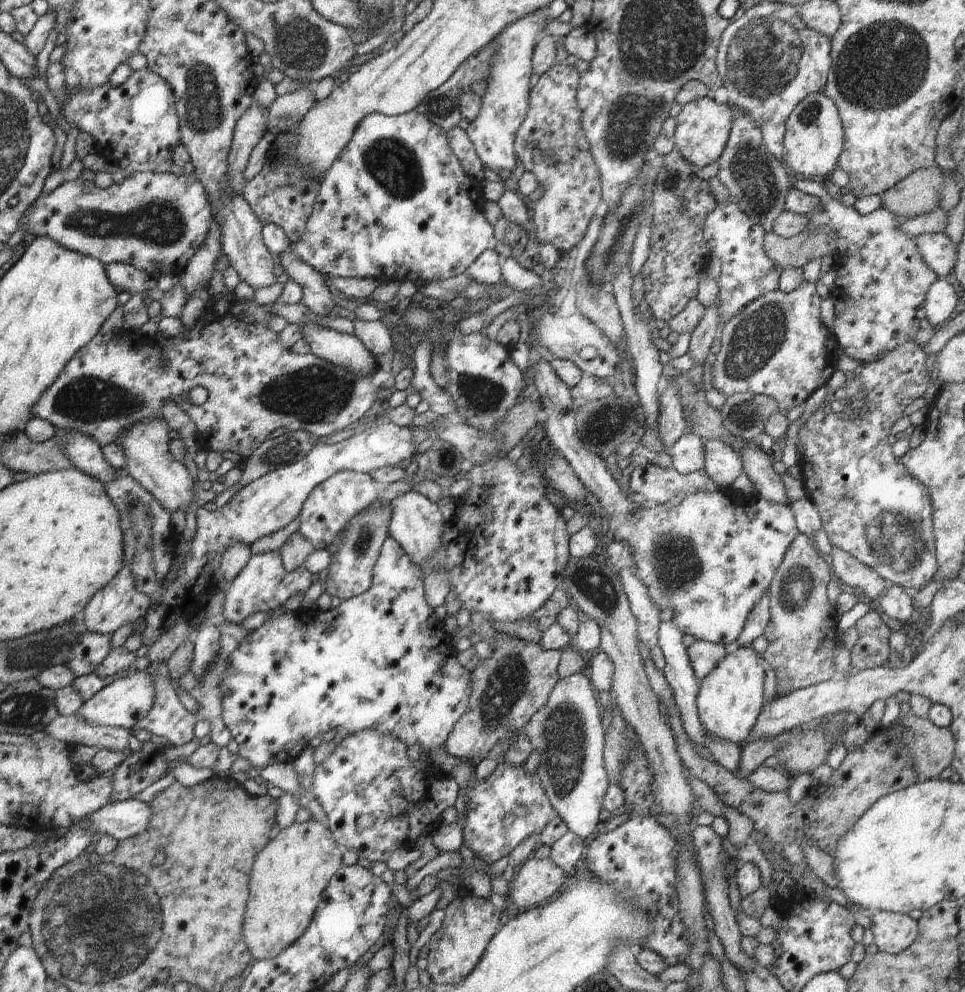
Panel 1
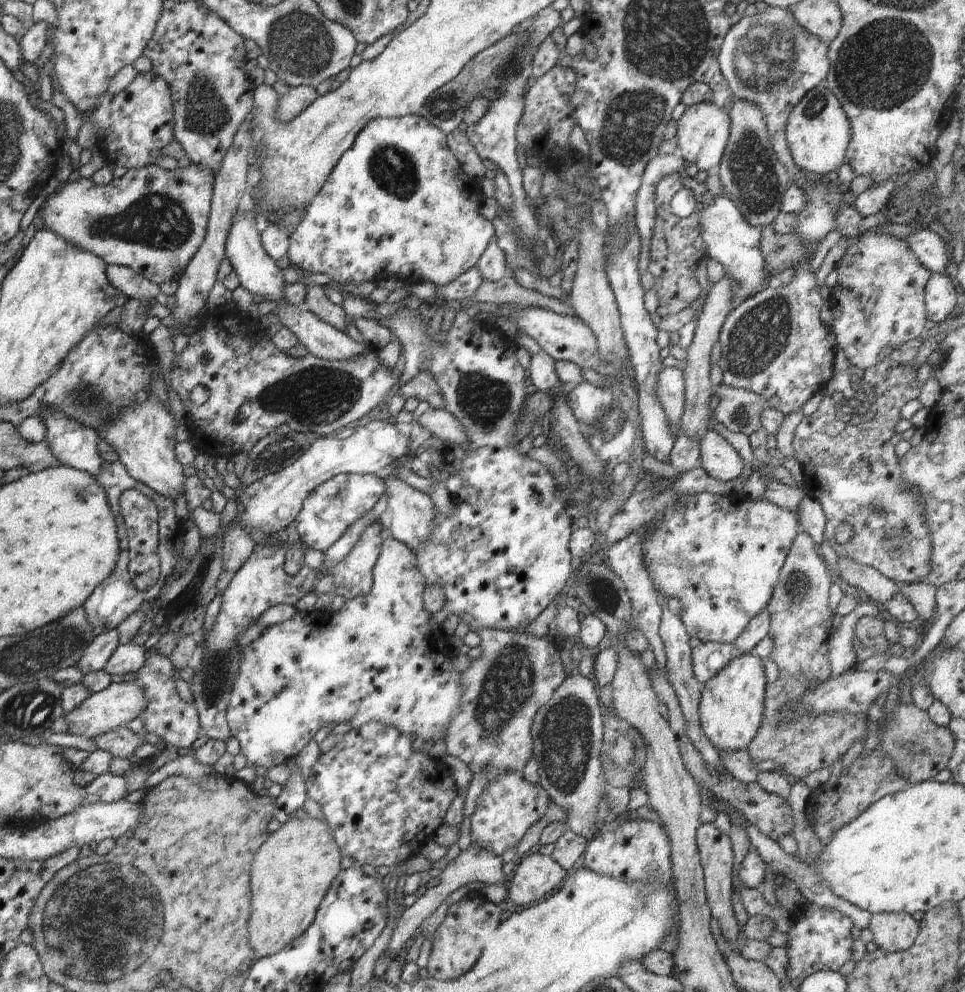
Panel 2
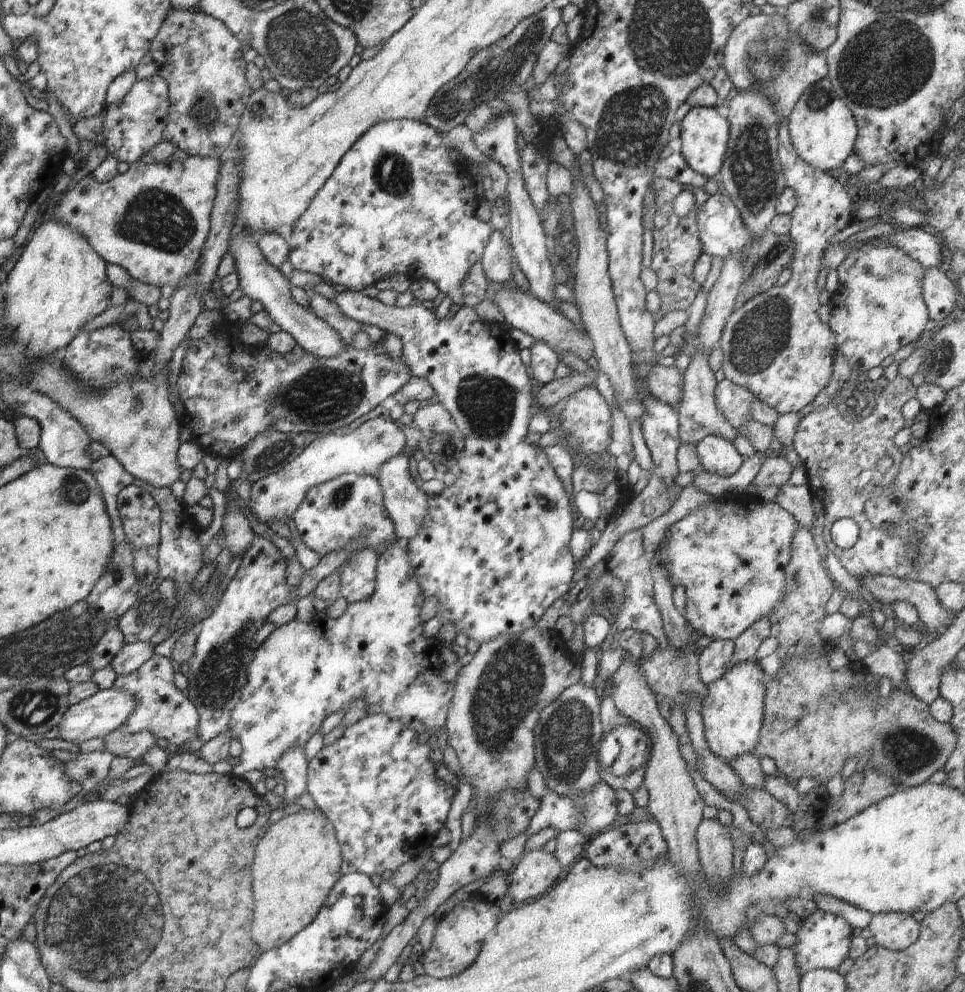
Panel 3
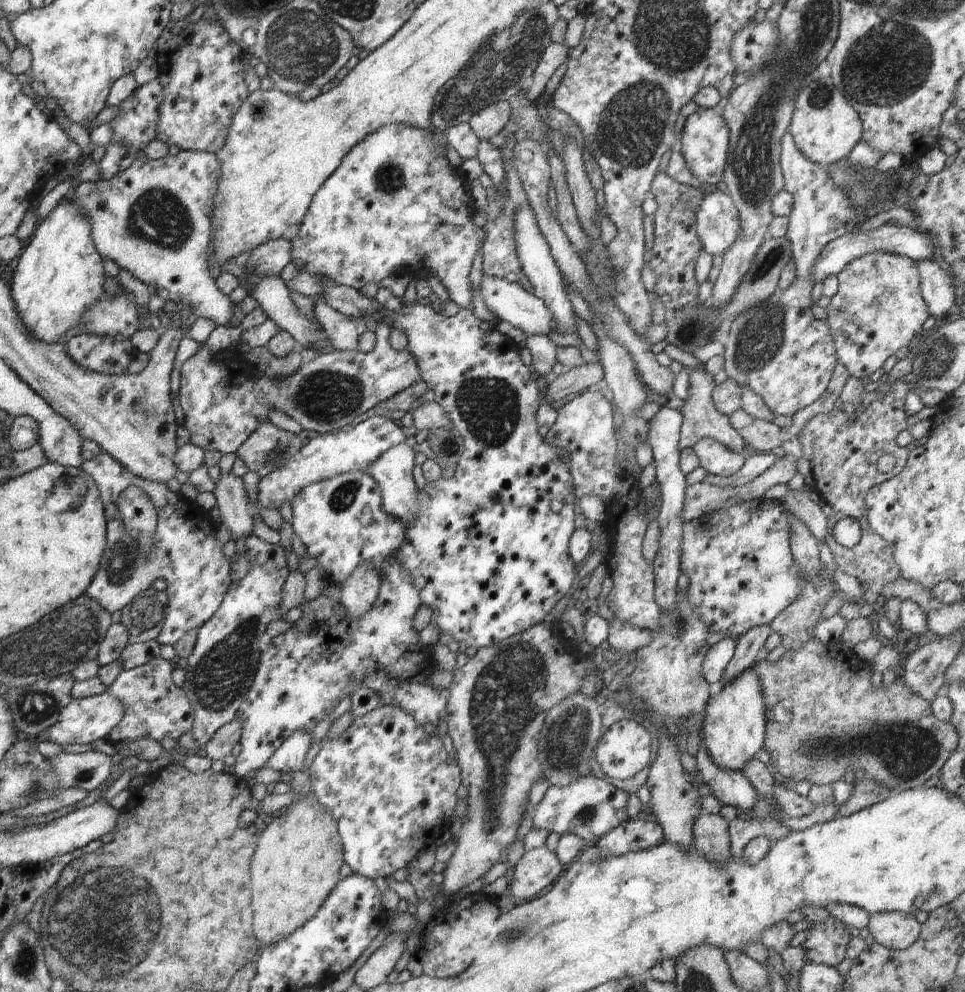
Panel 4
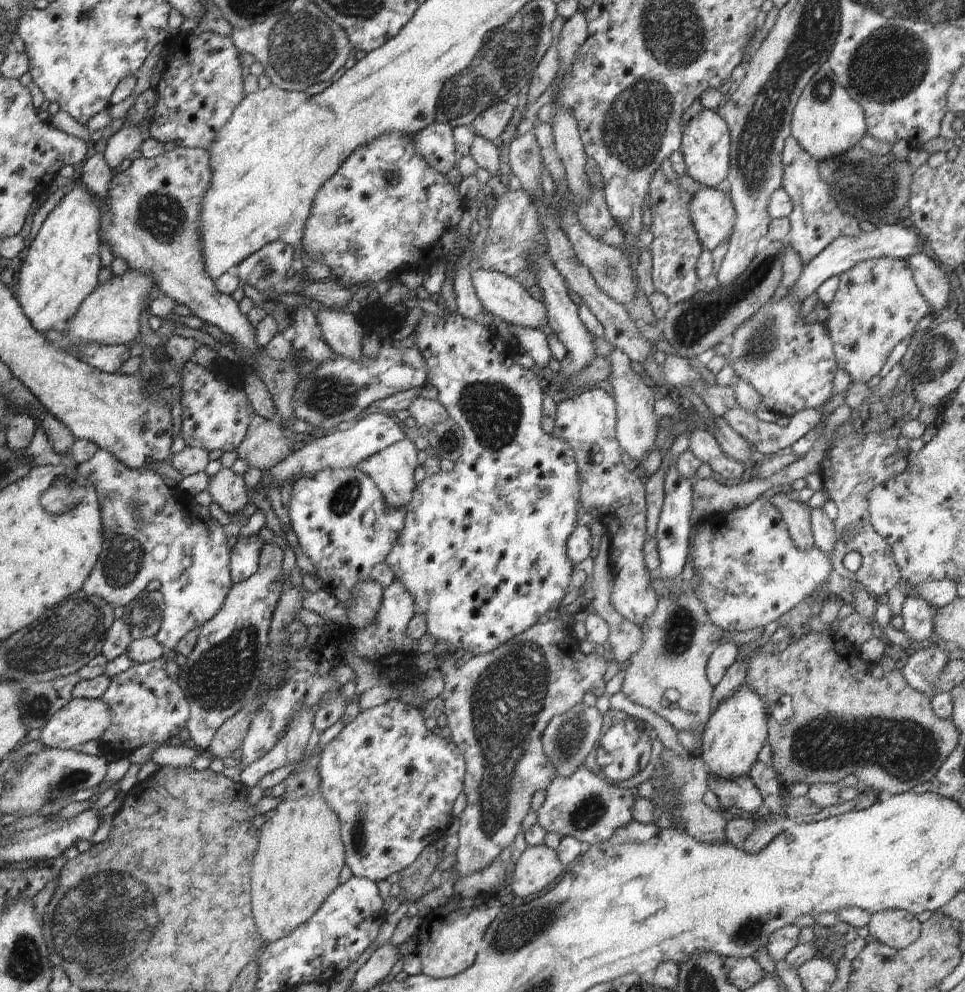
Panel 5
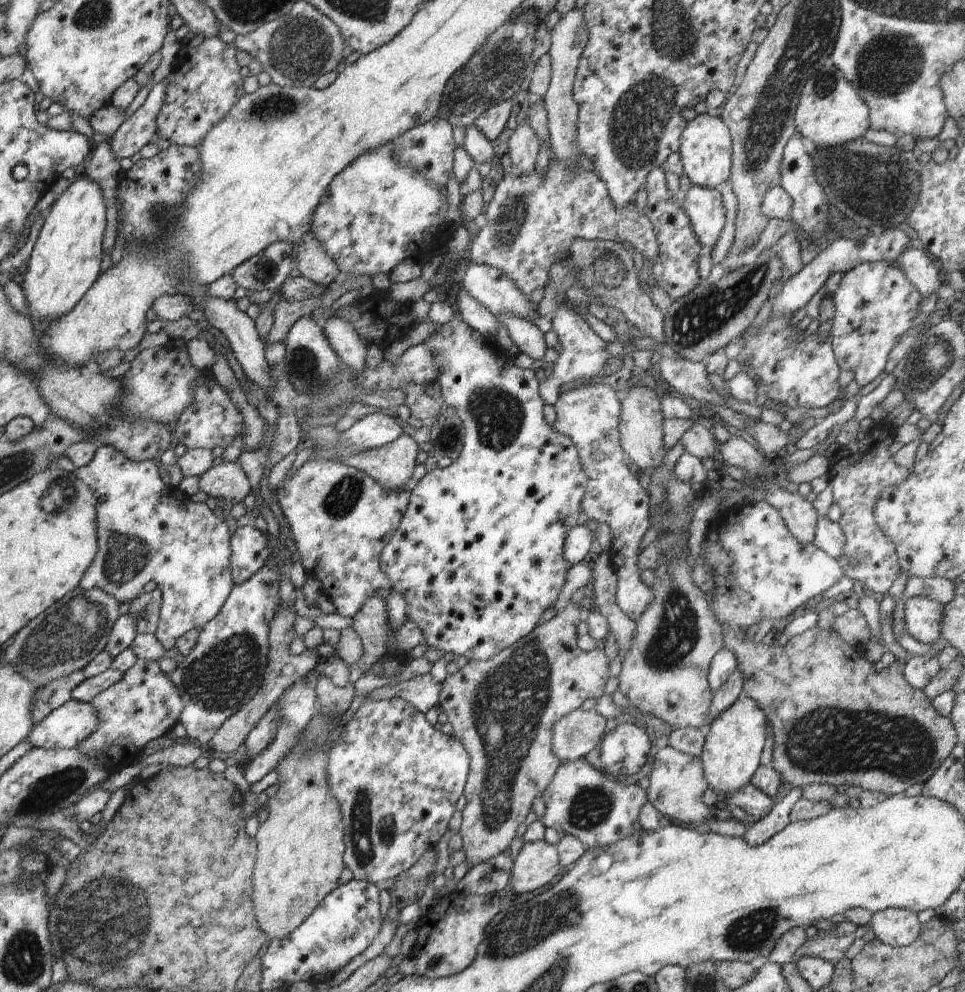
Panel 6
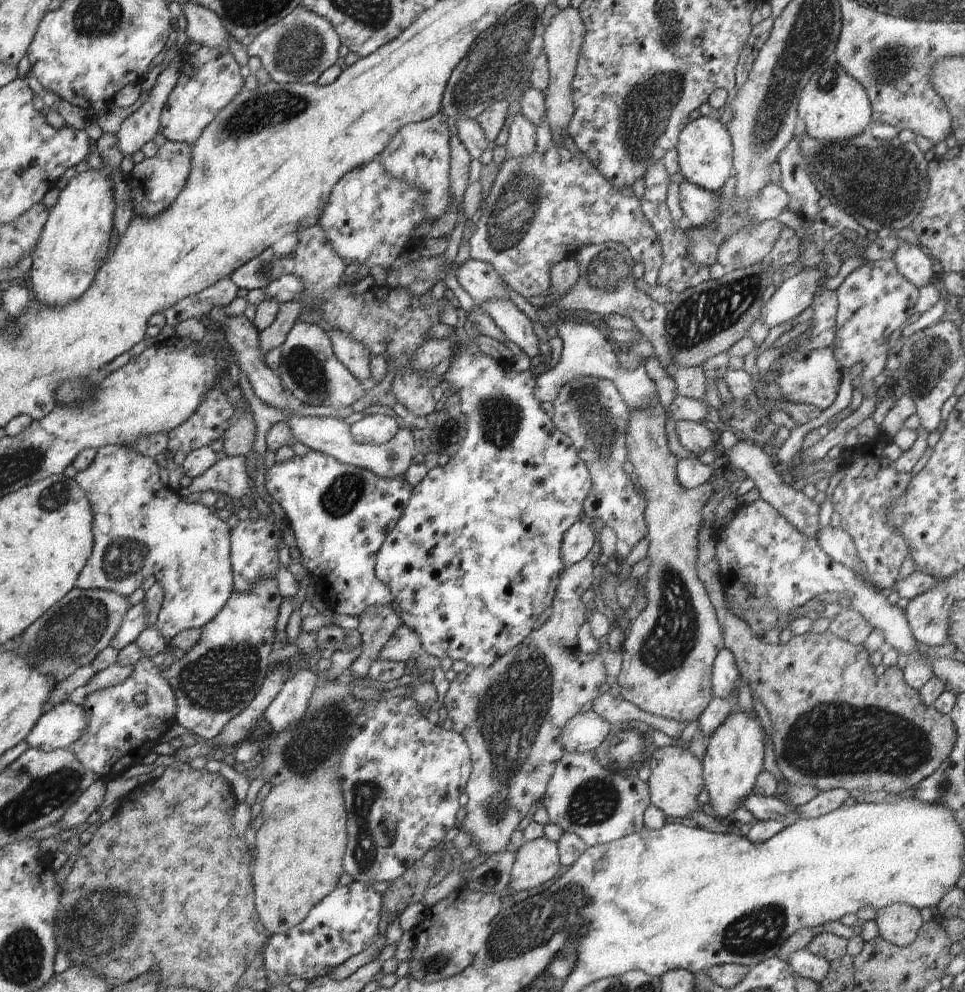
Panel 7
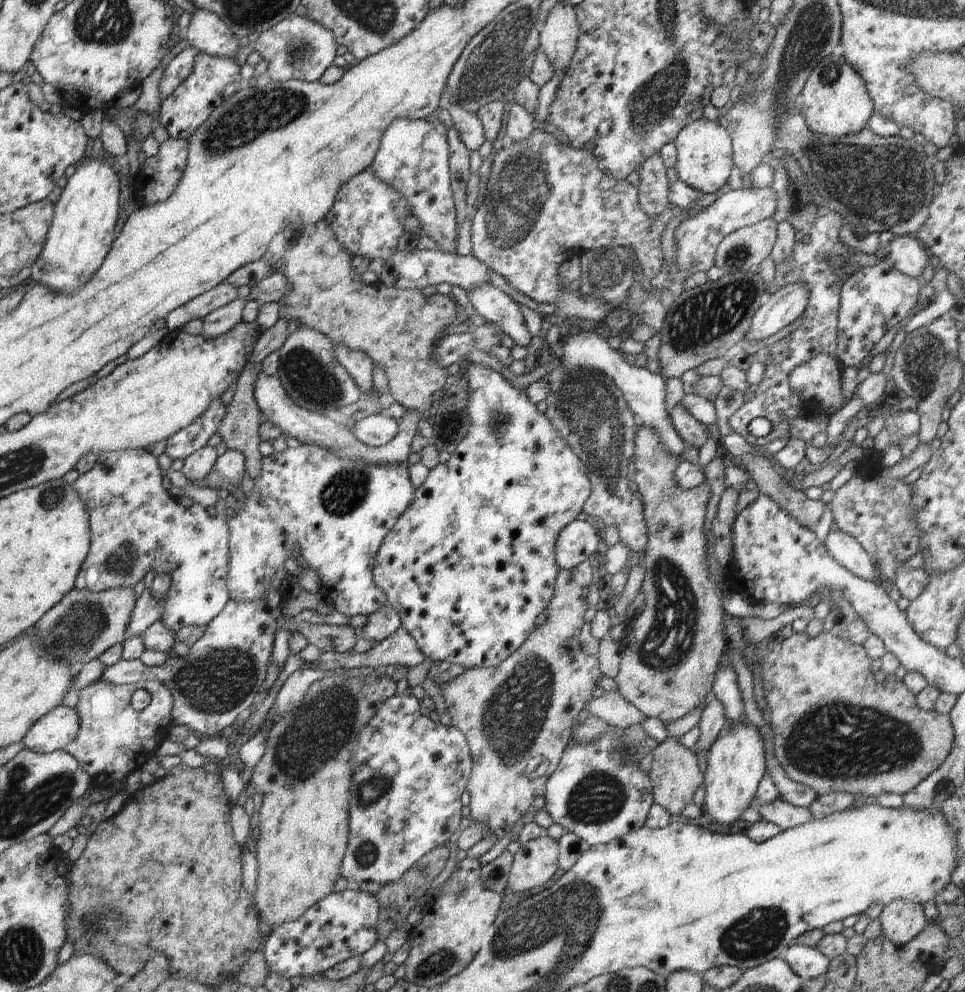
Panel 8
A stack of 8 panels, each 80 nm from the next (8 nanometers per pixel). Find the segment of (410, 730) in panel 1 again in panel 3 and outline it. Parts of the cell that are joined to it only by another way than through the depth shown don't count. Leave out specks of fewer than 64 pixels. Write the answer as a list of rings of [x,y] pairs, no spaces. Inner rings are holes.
[[[394,541],[384,549],[384,552],[377,560],[375,589],[370,598],[363,601],[356,601],[355,603],[349,603],[346,611],[338,618],[328,618],[326,610],[321,610],[320,612],[316,612],[309,623],[302,622],[302,620],[296,618],[291,620],[288,624],[276,627],[266,640],[254,651],[253,659],[247,666],[247,681],[244,683],[240,695],[234,701],[230,713],[231,717],[228,723],[229,734],[232,739],[239,740],[240,744],[242,744],[242,753],[239,756],[241,761],[239,764],[233,766],[233,773],[238,777],[242,777],[244,772],[250,772],[250,770],[264,771],[266,768],[275,768],[275,764],[279,761],[279,758],[283,756],[284,752],[291,747],[303,747],[312,736],[318,733],[322,722],[324,722],[328,716],[334,714],[334,712],[340,712],[340,710],[347,713],[352,702],[354,702],[356,698],[362,698],[364,702],[366,702],[367,716],[377,714],[388,715],[393,721],[404,723],[404,726],[411,728],[419,735],[429,734],[433,740],[435,740],[439,734],[446,731],[447,714],[455,688],[453,682],[447,683],[441,677],[441,670],[445,668],[444,662],[440,660],[440,655],[434,650],[437,644],[444,644],[435,637],[428,638],[423,635],[423,622],[420,616],[423,599],[424,594],[418,584],[415,568],[410,564],[407,550],[404,548],[402,542]]]

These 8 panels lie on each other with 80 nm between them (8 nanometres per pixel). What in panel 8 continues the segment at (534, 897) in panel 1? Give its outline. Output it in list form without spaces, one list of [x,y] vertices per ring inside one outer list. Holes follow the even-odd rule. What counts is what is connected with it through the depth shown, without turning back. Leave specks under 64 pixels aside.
[[[548,835],[522,842],[513,856],[513,863],[508,877],[508,886],[514,892],[528,892],[536,886],[546,884],[559,868],[559,844]]]

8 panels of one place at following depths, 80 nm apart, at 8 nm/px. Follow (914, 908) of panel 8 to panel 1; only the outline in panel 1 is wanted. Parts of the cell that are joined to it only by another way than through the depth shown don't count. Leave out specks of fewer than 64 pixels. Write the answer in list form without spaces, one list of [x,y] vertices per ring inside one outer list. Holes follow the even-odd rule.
[[[878,911],[870,916],[873,942],[879,950],[891,955],[906,950],[918,934],[917,920],[908,914]]]

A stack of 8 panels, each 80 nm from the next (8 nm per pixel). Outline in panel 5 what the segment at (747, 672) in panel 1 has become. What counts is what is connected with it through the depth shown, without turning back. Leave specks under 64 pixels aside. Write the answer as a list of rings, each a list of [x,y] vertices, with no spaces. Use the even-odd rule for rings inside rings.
[[[742,683],[727,699],[719,702],[709,716],[706,728],[700,734],[702,753],[699,757],[707,764],[711,775],[735,779],[748,775],[752,765],[758,761],[758,752],[767,744],[767,714],[762,699],[747,684]]]

